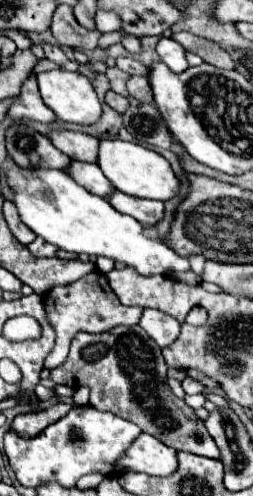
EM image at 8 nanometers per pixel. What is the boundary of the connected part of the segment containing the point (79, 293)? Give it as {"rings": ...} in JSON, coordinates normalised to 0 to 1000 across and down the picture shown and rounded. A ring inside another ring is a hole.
{"rings":[[[387,544],[324,556],[316,565],[285,569],[285,573],[221,577],[213,585],[182,589],[182,597],[166,597],[166,605],[174,605],[174,625],[182,625],[190,653],[221,669],[221,694],[174,726],[174,742],[190,742],[190,746],[206,746],[213,738],[237,738],[261,726],[277,685],[292,681],[292,673],[308,673],[308,669],[395,673],[395,669],[419,669],[419,665],[439,665],[470,655],[534,657],[549,651],[553,629],[569,625],[569,621],[482,617],[466,609],[466,601],[443,593],[419,556]],[[474,633],[490,633],[490,637],[474,637]]]}

